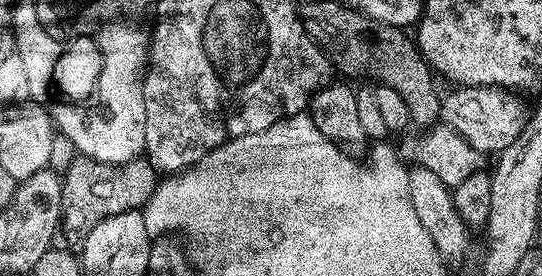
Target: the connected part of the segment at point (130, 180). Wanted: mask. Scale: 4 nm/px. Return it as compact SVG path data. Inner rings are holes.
M78 155L61 176L63 190L59 233L62 244L67 247L82 246L89 231L93 231L93 227L97 227L101 219L109 219L113 215L121 215L134 209L142 210L155 194L157 184L157 170L146 159L136 159L128 165L116 167L95 161L92 157Z

